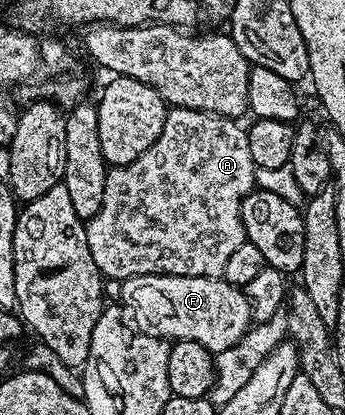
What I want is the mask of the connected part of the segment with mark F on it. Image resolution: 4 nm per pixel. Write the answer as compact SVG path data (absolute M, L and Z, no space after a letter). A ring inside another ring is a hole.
M131 276L119 288L119 303L136 331L169 342L198 342L213 354L234 346L253 323L252 304L247 295L218 276Z

